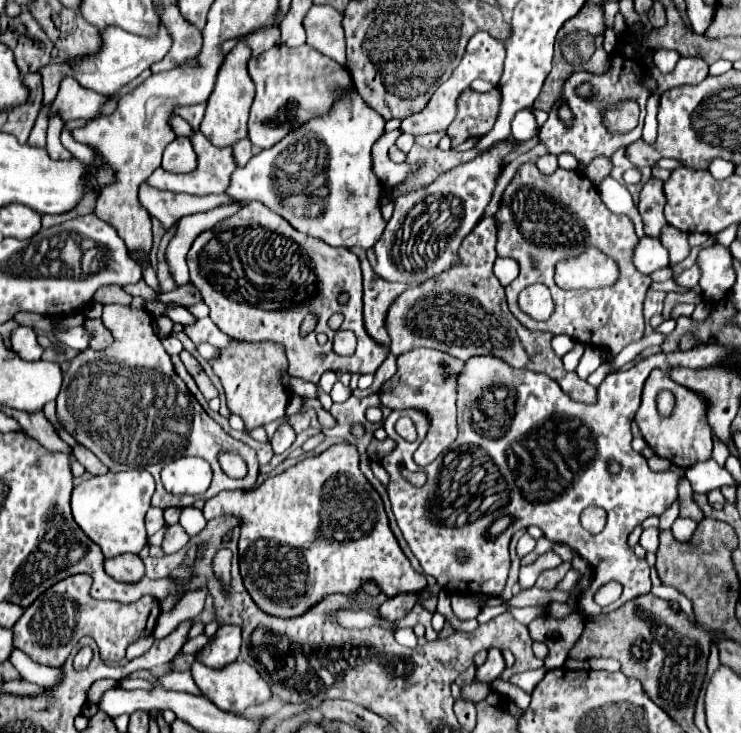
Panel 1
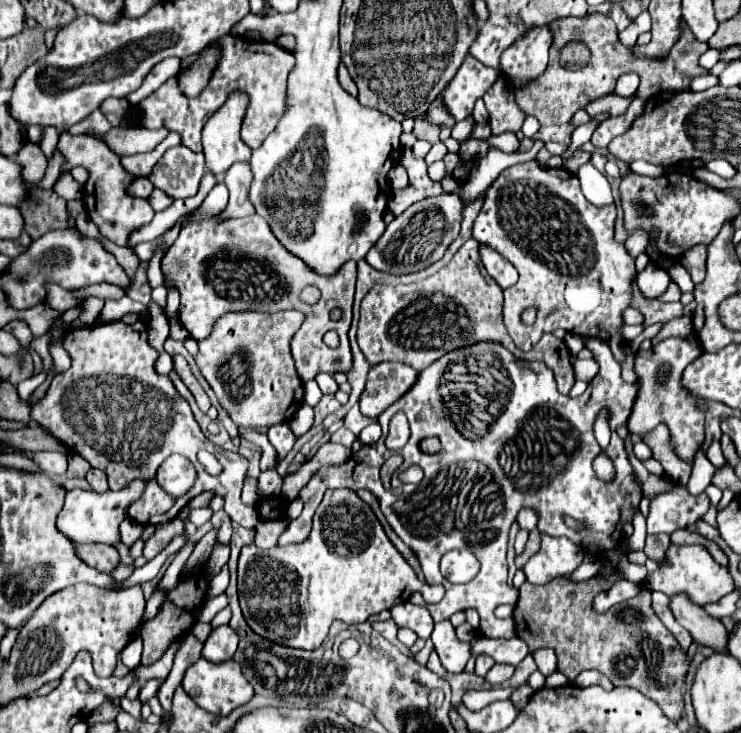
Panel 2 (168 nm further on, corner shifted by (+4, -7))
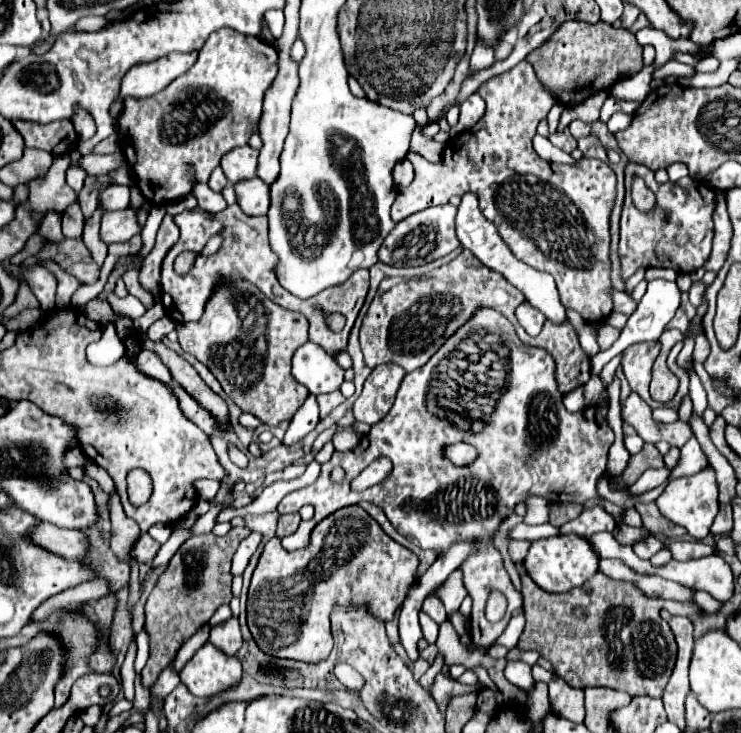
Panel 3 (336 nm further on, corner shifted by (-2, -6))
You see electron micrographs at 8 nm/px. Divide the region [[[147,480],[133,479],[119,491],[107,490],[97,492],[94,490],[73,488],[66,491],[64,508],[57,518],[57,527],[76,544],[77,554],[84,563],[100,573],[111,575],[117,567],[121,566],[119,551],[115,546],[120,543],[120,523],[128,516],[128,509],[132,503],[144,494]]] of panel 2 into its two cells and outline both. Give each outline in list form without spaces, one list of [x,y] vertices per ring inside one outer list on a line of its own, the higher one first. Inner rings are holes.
[[[133,479],[119,491],[107,490],[97,492],[94,490],[85,491],[84,489],[73,488],[66,491],[64,508],[60,511],[57,518],[57,527],[67,535],[74,544],[79,545],[99,545],[119,546],[120,543],[120,523],[128,516],[128,509],[132,503],[144,494],[147,488],[147,480]]]
[[[76,544],[77,554],[84,563],[100,573],[111,575],[121,566],[119,551],[115,547],[99,545]]]

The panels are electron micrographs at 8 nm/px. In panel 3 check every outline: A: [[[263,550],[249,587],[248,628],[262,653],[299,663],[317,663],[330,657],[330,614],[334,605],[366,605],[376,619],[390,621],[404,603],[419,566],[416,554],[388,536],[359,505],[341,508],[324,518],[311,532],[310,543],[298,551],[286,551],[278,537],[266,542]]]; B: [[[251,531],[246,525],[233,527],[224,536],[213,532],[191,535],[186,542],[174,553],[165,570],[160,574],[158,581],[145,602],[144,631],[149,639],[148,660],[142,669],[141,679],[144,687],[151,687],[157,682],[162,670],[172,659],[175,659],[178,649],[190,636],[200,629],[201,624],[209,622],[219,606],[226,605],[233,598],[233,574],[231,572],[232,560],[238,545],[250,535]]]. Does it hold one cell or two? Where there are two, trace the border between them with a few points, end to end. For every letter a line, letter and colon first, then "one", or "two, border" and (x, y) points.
A: one
B: one

